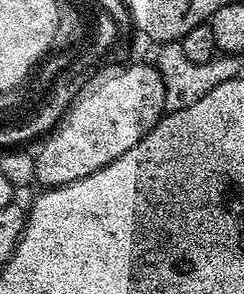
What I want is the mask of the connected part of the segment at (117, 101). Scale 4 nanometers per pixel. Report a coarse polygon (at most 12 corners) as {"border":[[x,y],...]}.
{"border":[[152,63],[102,67],[35,152],[61,188],[166,115]]}

